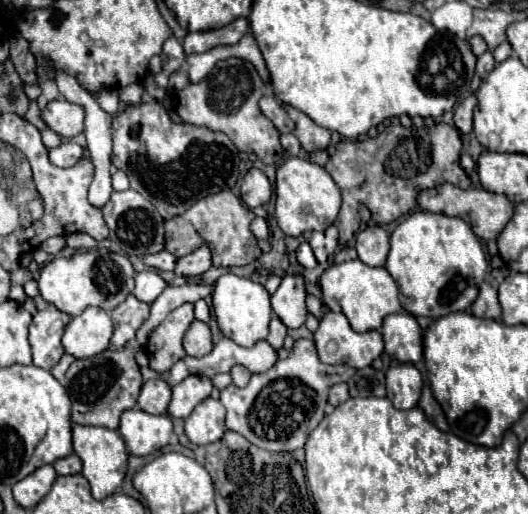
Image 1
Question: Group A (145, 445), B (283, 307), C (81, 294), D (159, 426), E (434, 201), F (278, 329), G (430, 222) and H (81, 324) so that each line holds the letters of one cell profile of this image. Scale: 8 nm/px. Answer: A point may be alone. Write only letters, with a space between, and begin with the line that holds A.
A D
B
C
E
F
G
H

